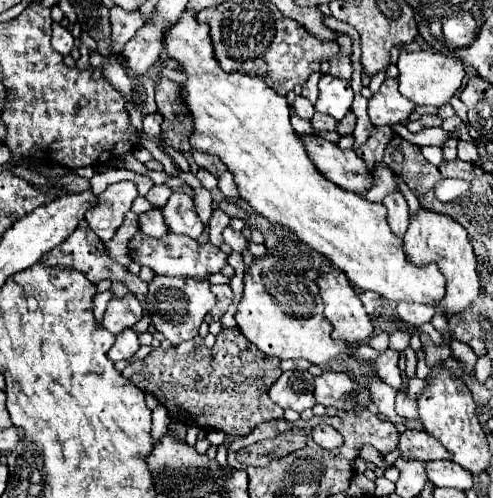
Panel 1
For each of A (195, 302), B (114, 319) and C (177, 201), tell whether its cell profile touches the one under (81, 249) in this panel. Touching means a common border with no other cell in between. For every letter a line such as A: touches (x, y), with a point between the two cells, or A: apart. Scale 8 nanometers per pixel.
A: touches (146, 293)
B: touches (135, 295)
C: apart

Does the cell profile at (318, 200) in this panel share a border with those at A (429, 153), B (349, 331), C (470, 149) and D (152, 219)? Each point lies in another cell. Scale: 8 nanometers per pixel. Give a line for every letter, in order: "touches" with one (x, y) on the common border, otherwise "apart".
A: apart
B: touches (343, 273)
C: apart
D: apart

